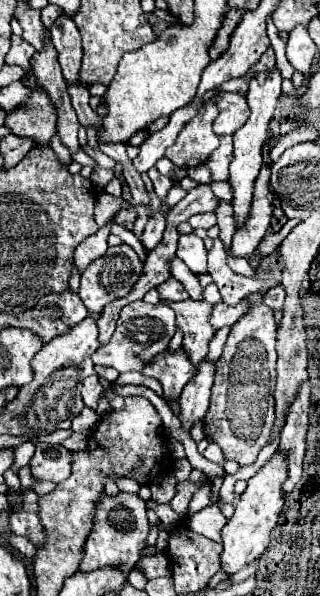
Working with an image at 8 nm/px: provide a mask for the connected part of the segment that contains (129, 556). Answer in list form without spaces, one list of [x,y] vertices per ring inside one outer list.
[[[120,492],[118,496],[102,496],[96,508],[96,520],[94,530],[90,532],[86,544],[84,544],[84,558],[80,562],[80,572],[92,572],[102,566],[116,566],[122,572],[130,572],[138,558],[140,550],[146,546],[148,538],[148,516],[146,516],[146,502],[128,492]]]

